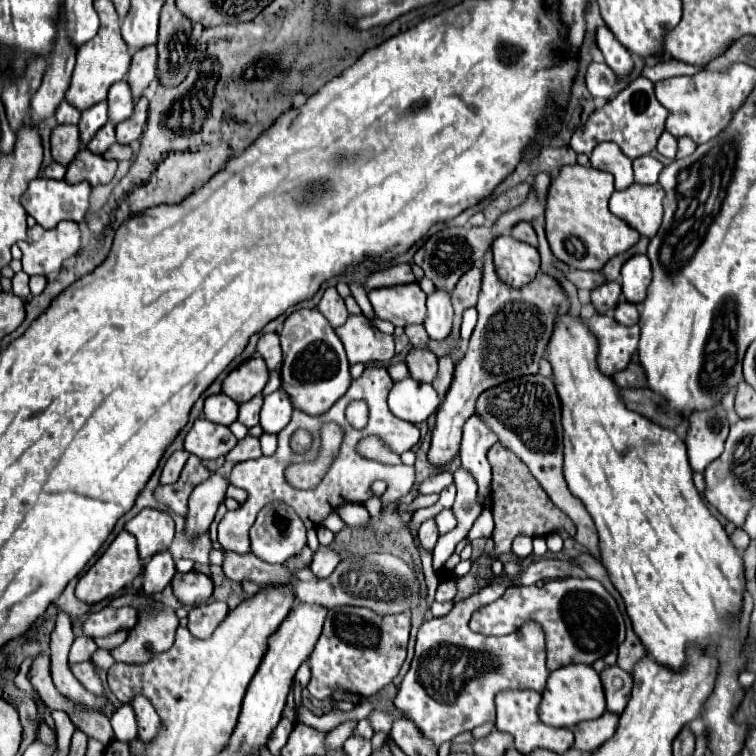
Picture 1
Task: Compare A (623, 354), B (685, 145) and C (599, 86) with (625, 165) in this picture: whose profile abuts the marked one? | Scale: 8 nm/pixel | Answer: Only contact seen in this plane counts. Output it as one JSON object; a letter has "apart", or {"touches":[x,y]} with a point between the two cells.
{"A":"apart","B":"apart","C":"apart"}

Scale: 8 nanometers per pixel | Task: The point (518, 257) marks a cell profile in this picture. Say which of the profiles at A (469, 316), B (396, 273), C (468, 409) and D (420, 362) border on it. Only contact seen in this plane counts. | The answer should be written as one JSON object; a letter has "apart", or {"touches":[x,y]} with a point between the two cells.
{"A":"apart","B":"apart","C":{"touches":[506,282]},"D":"apart"}

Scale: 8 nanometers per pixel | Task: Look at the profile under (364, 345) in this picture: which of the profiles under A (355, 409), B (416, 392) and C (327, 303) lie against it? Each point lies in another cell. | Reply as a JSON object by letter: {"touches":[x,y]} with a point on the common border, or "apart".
{"A":"apart","B":"apart","C":{"touches":[344,322]}}

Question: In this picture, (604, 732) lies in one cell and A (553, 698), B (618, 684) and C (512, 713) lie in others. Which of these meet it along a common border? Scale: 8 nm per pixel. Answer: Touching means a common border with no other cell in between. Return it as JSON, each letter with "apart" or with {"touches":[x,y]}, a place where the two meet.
{"A":{"touches":[589,719]},"B":{"touches":[612,713]},"C":{"touches":[573,737]}}

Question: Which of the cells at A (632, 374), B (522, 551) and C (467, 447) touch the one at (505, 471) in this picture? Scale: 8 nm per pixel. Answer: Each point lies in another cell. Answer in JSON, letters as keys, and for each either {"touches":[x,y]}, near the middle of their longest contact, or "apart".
{"A":"apart","B":{"touches":[518,535]},"C":{"touches":[490,466]}}

